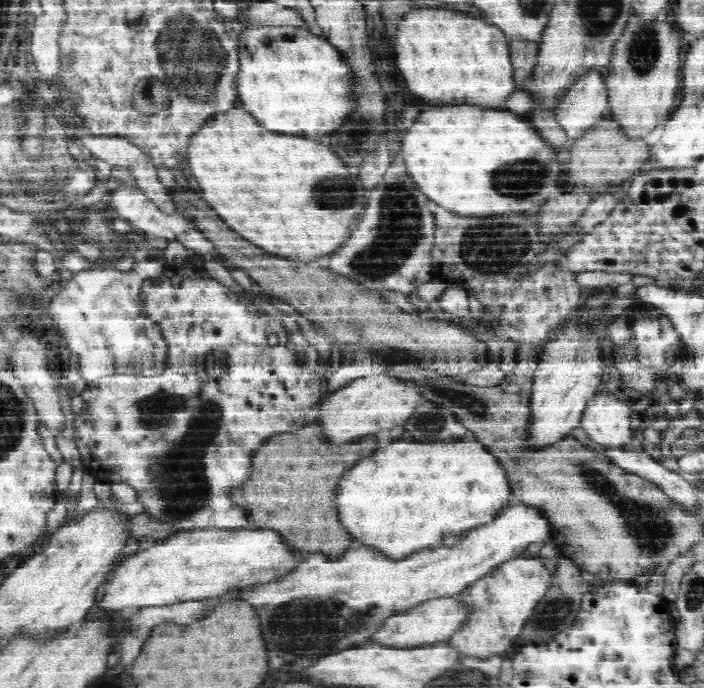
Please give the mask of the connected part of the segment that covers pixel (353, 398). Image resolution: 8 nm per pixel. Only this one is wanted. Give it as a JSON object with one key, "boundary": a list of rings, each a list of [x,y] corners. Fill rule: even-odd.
{"boundary":[[[390,374],[364,376],[328,395],[319,408],[320,418],[324,418],[324,430],[328,430],[328,438],[332,438],[332,442],[348,442],[382,428],[404,424],[424,398],[422,386],[414,378],[398,378]]]}

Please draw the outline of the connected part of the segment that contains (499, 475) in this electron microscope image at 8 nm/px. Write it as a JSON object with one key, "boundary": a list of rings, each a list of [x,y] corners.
{"boundary":[[[402,438],[360,460],[340,482],[340,518],[355,540],[378,546],[392,558],[404,558],[411,551],[440,544],[441,537],[460,535],[464,530],[490,522],[512,499],[510,478],[502,462],[479,440],[416,442]]]}

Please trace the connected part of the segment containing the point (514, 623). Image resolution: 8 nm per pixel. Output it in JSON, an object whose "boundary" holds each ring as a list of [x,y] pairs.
{"boundary":[[[518,556],[496,566],[484,578],[471,584],[460,595],[474,606],[468,624],[447,641],[469,658],[488,658],[505,652],[512,639],[522,632],[536,605],[548,592],[553,576],[539,556]]]}

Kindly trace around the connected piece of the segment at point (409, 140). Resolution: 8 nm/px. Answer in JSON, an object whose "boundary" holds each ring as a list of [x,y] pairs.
{"boundary":[[[468,104],[436,106],[422,112],[420,120],[403,133],[402,156],[410,176],[430,200],[456,214],[526,212],[564,190],[560,188],[562,172],[554,172],[558,162],[552,148],[532,122],[510,110]]]}

